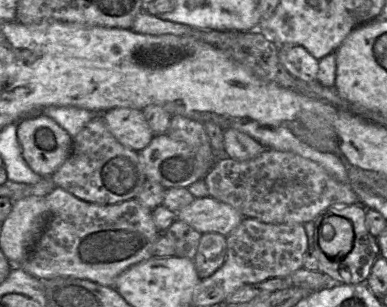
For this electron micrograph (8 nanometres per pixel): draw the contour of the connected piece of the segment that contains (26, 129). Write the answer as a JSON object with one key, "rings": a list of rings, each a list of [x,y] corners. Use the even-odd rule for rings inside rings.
{"rings":[[[46,116],[20,123],[17,140],[25,162],[42,178],[51,177],[69,157],[73,145],[73,138]]]}

